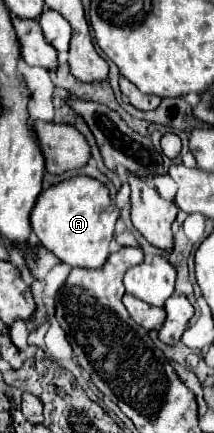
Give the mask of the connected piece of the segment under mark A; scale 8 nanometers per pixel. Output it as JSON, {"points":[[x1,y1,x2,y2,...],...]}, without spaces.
{"points":[[76,175,42,191,32,207,30,225,42,245,60,261,72,267,102,267,108,259,108,243,114,237,114,223,120,217,108,189,98,179]]}

